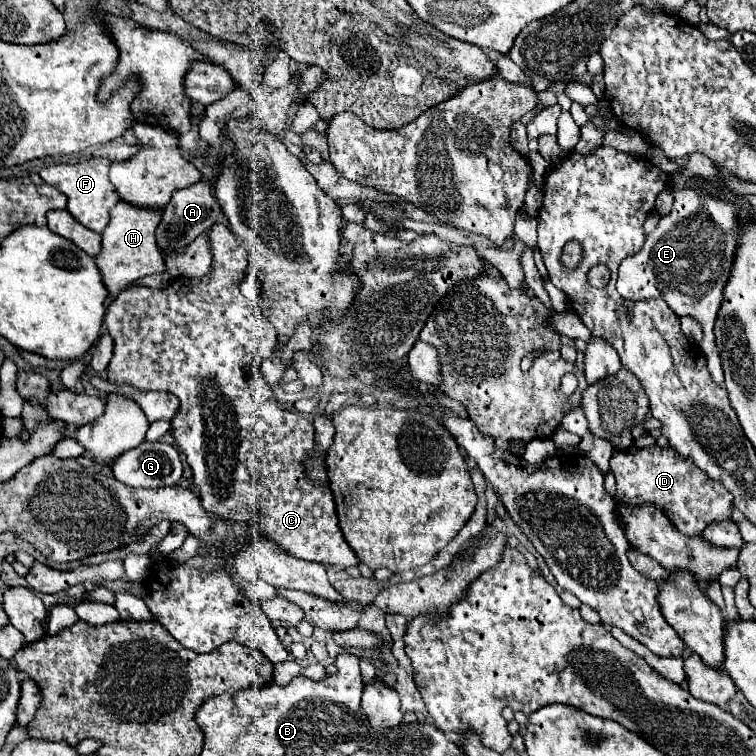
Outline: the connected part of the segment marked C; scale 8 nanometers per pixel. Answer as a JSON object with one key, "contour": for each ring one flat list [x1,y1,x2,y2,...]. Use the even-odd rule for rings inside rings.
{"contour":[[213,224,207,236,213,256,209,274,189,280,175,278,161,290,129,286,109,304,105,332,113,336,115,354,107,368,107,380,143,392,171,392,181,400,177,416,171,420,171,434,179,442,179,450,187,456,205,512,225,522,247,524,255,518,255,522,263,524,265,538,281,544,293,558,343,568,359,566,359,558,339,528,329,482,313,482,307,474,307,458,315,452,315,428,301,414,285,412,257,370,263,360,275,356,277,346,277,330,259,306,261,280,257,274,247,274,247,252,237,247,225,224],[257,510,263,512,259,520]]}

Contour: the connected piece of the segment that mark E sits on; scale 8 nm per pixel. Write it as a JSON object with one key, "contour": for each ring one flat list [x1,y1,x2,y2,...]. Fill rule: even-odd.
{"contour":[[693,188,675,190,675,202,673,202,671,214,667,214,659,220,659,226,647,236,641,252,637,252,635,256,629,256,621,262,619,278,617,278,617,292,625,300,663,298,677,316,687,314,687,316,693,316,695,320,699,320,699,324,703,326,703,332,705,332,703,340,699,342,699,348,707,358,711,378,719,386,723,386,723,368,721,368,719,352,717,352,717,346,715,346,713,326,715,326,717,312,721,308,725,284,729,282,729,270,733,268,733,256,737,254,739,234,741,234,741,216,739,216,739,210,733,202,717,198,717,196,699,194]]}

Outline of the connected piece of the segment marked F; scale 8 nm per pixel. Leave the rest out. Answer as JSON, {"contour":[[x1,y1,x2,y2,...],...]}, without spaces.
{"contour":[[93,158,93,162,83,162,83,164,53,164,49,168,43,168,39,176,67,196,67,210,69,214,73,214,77,222,81,222,93,232,103,232,105,226,109,224,109,212,119,200,117,192,113,190,107,178,109,166,111,166,109,160]]}

